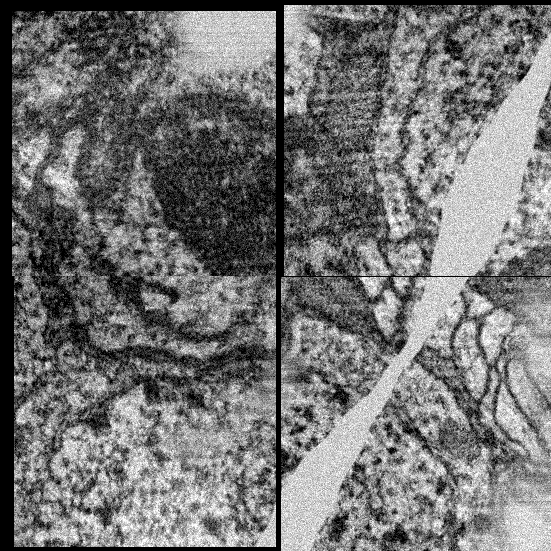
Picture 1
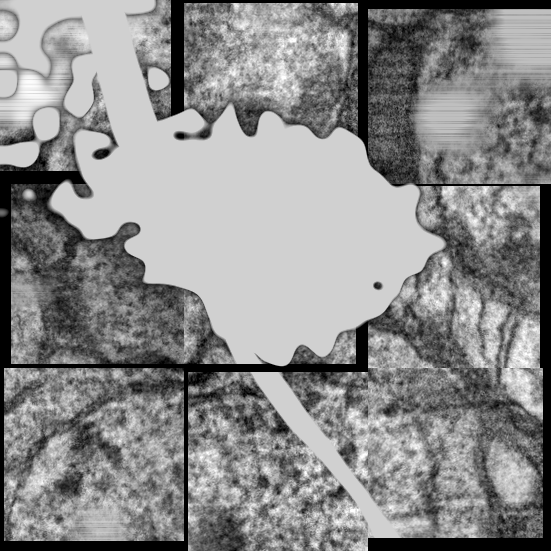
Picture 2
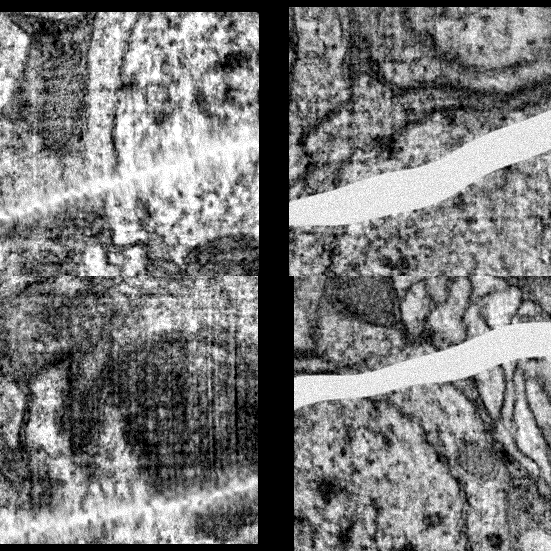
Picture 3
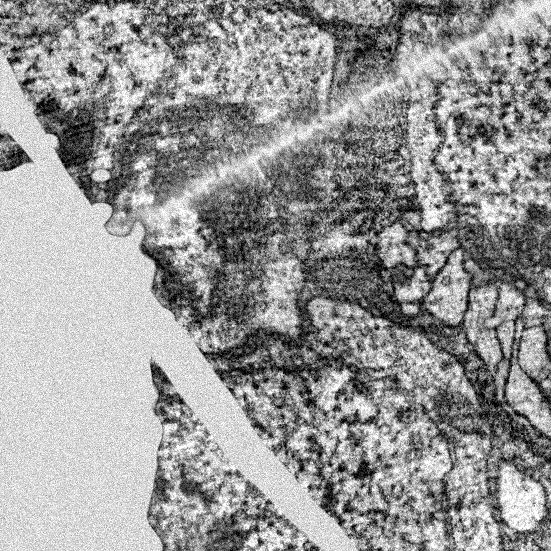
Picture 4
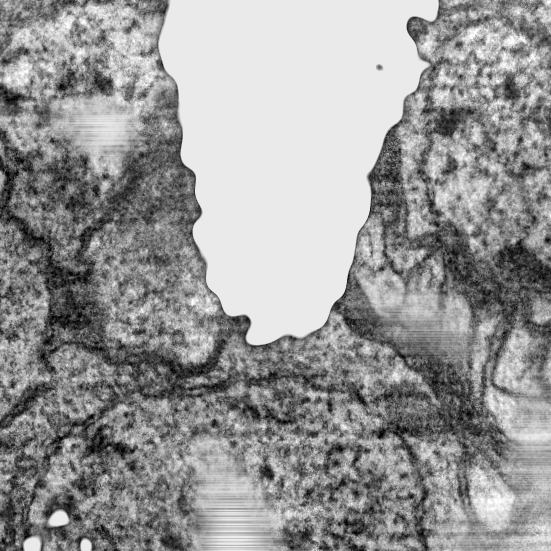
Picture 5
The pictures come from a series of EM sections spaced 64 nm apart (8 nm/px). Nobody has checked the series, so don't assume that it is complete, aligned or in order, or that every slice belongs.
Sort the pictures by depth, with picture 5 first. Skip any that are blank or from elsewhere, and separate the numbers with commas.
5, 2, 4, 1, 3

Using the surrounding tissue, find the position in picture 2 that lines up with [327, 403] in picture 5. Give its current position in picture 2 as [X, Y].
[344, 400]

